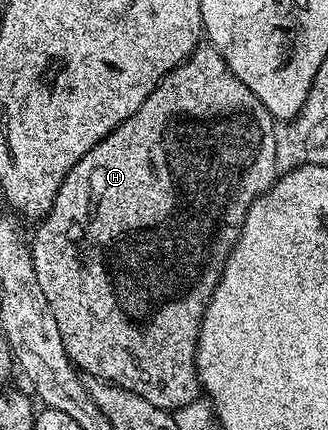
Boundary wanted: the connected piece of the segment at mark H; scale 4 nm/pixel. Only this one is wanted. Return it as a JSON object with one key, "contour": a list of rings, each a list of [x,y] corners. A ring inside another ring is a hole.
{"contour":[[[202,44],[185,62],[162,77],[148,100],[144,100],[144,104],[140,104],[140,108],[136,108],[136,112],[128,116],[128,120],[121,122],[108,137],[100,140],[100,144],[92,147],[71,168],[68,176],[64,176],[52,208],[35,225],[38,227],[34,230],[34,239],[29,239],[28,245],[30,259],[36,268],[36,280],[40,280],[40,292],[44,292],[44,300],[48,300],[52,316],[56,316],[60,340],[64,340],[70,361],[83,375],[111,382],[128,392],[136,392],[136,396],[144,396],[148,404],[156,404],[156,408],[161,410],[173,412],[199,401],[196,348],[200,324],[206,305],[222,278],[222,269],[226,267],[230,253],[238,245],[238,235],[246,220],[248,208],[276,181],[279,168],[276,164],[275,129],[275,118],[268,112],[268,108],[264,108],[264,104],[260,104],[252,88],[248,88],[248,84],[241,82],[226,67],[226,61],[214,51],[213,46]]]}

